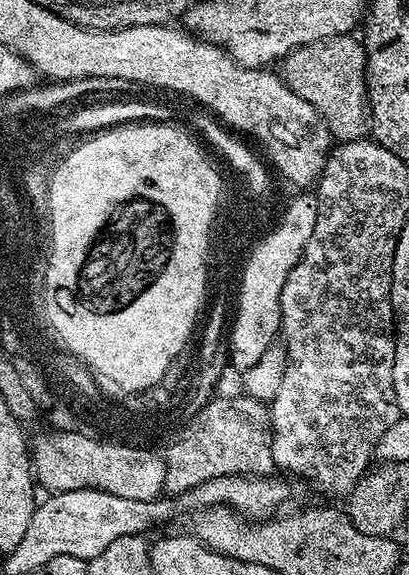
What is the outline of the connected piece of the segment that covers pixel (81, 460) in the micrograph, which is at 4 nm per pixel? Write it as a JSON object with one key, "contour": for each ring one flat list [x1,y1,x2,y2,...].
{"contour":[[47,430,47,435,33,436,32,466,34,477,39,484,47,488,47,492,71,491,92,487,100,491,107,491,116,497,128,497,132,501,148,501,157,499,163,494,166,486,166,463,156,453,144,452,126,443,101,443,92,437,80,437,80,433]]}

